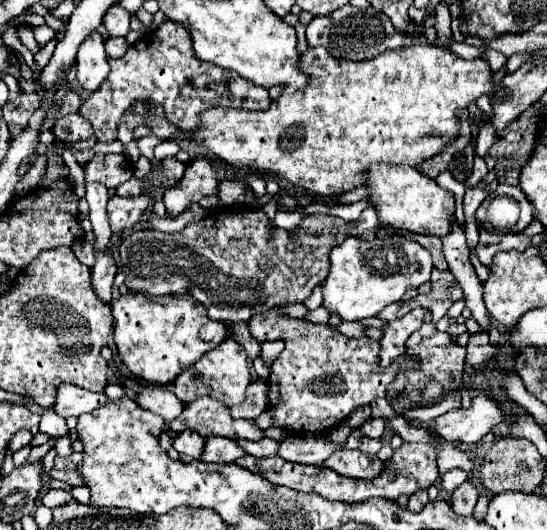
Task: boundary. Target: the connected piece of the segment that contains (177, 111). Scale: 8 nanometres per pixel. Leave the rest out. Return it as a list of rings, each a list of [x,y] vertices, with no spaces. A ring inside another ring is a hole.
[[[170,19],[158,29],[142,35],[134,45],[130,45],[124,57],[108,59],[108,63],[112,67],[110,75],[80,107],[80,115],[92,123],[96,139],[102,143],[116,139],[122,115],[136,101],[162,105],[166,119],[186,131],[194,131],[200,123],[200,113],[212,107],[264,111],[264,107],[270,105],[266,89],[254,87],[254,83],[242,79],[234,71],[226,71],[214,63],[198,59],[186,27],[180,23],[170,23]]]

